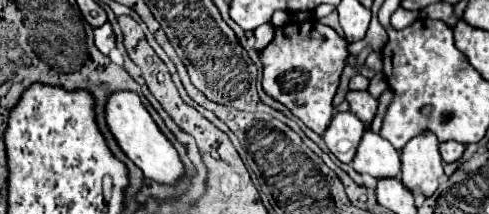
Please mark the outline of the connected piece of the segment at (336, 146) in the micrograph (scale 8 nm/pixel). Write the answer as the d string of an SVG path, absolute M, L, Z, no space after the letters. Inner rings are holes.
M337 112L329 128L325 130L323 140L327 148L337 156L339 162L349 164L355 158L363 132L365 132L365 126L357 116L353 116L351 112L343 112L343 114Z

